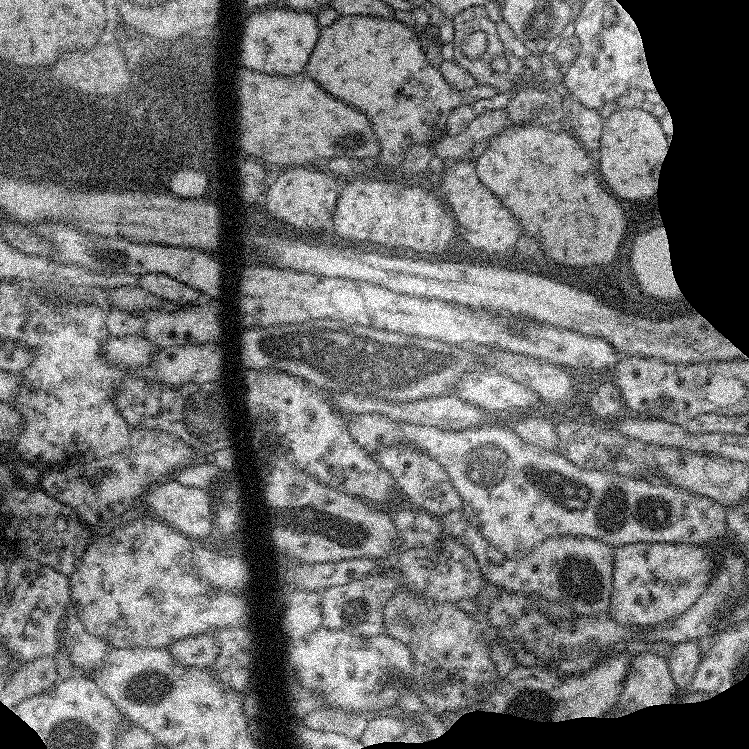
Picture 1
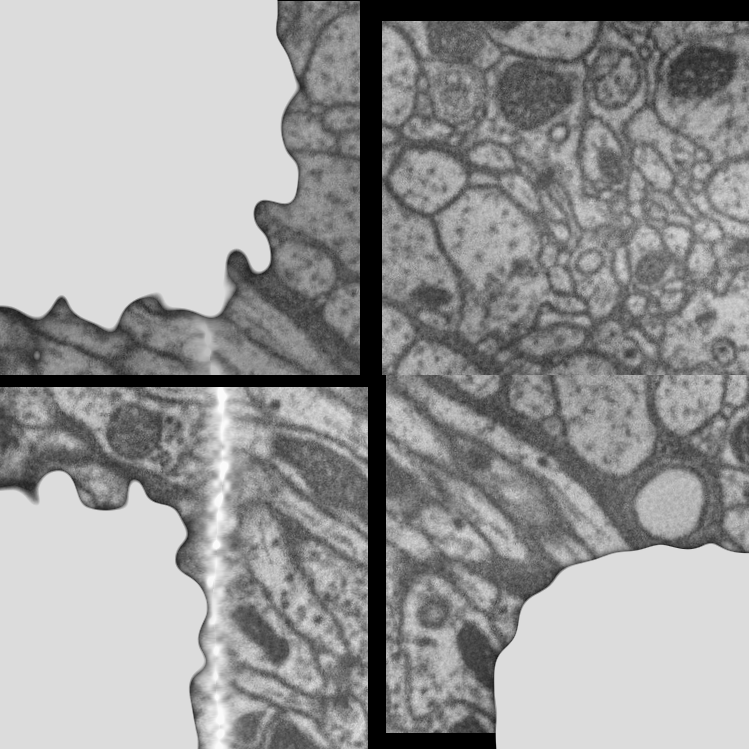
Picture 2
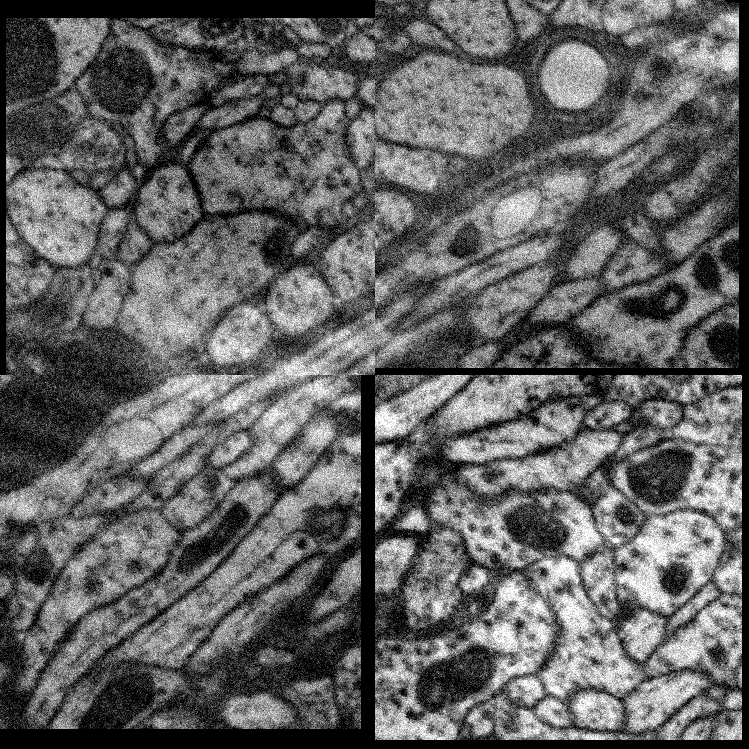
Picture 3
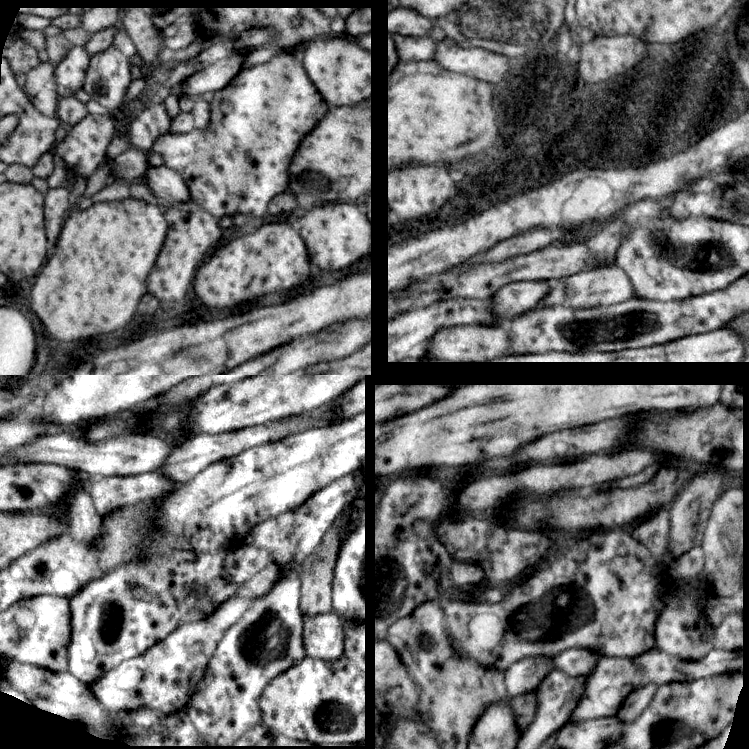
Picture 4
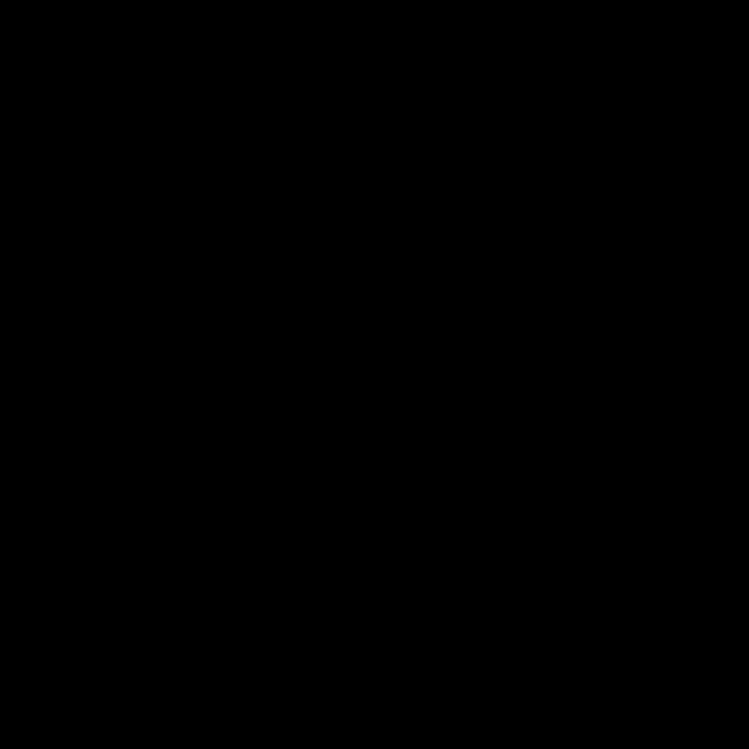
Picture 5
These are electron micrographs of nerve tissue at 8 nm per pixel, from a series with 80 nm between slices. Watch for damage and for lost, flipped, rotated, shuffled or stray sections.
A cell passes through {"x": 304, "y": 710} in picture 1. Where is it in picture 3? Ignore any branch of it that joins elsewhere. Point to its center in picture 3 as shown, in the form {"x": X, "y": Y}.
{"x": 642, "y": 630}

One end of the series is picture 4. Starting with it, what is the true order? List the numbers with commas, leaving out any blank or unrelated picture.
4, 3, 2, 1

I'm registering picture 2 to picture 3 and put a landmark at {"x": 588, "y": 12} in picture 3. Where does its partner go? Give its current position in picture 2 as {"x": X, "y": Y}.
{"x": 733, "y": 497}

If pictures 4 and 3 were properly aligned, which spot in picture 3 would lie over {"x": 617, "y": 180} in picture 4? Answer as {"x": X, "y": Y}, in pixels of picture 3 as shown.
{"x": 92, "y": 452}

